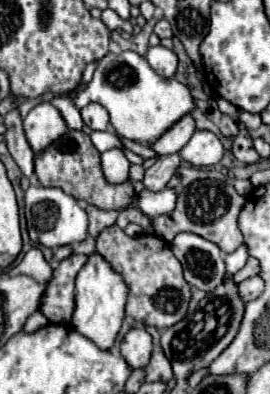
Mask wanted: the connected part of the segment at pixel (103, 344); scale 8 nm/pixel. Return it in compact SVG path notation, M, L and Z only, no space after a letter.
M100 254L88 256L86 266L80 270L80 274L76 278L72 328L78 334L90 338L100 350L110 350L120 332L122 320L124 320L126 292L128 292L128 288L126 288L124 280L120 278L120 274L116 274Z

